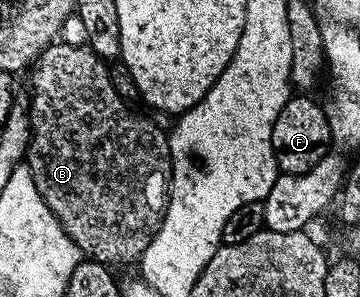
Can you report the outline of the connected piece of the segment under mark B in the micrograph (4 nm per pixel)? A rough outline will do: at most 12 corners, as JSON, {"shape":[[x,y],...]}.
{"shape":[[89,45],[33,63],[25,165],[87,259],[134,262],[170,140]]}

